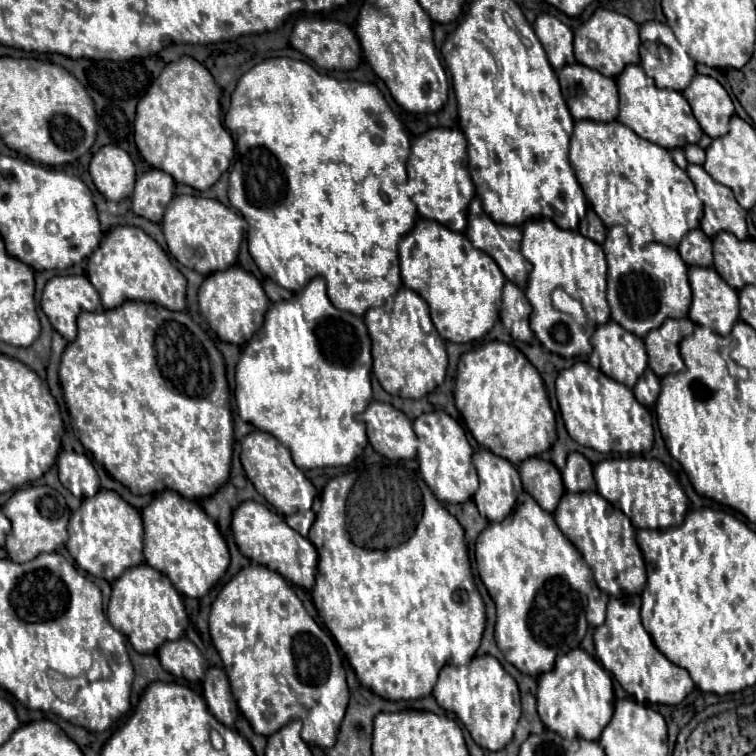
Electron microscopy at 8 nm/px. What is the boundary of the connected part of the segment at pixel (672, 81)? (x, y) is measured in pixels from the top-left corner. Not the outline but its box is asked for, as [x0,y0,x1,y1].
[641,22,695,92]

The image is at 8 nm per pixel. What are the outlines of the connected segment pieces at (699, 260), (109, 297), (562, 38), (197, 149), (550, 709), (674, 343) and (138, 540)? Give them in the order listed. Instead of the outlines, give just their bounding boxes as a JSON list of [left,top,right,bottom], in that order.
[[679,228,713,266],[87,226,185,310],[535,14,575,70],[135,56,235,190],[537,648,613,740],[645,318,695,376],[67,490,143,582]]

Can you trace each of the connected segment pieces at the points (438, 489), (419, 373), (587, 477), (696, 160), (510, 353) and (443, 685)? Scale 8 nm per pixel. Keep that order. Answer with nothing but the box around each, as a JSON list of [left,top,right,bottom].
[[413,410,479,502],[365,286,445,398],[561,452,595,492],[683,144,705,164],[455,340,557,466],[433,654,521,750]]

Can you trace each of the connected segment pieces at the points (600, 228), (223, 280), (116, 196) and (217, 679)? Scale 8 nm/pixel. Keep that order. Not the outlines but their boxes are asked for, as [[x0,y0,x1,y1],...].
[[587,208,607,244],[199,266,269,346],[89,144,135,202],[202,666,239,728]]

